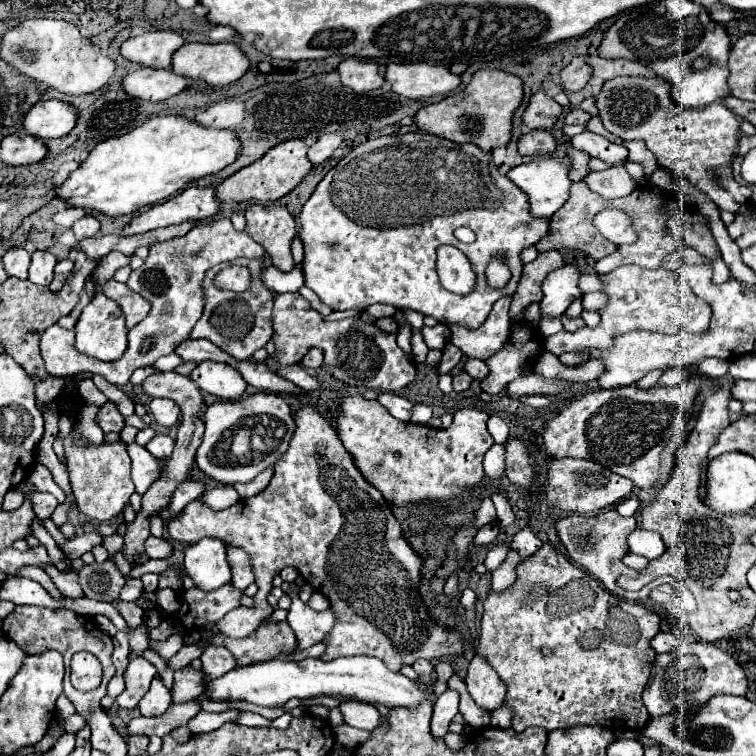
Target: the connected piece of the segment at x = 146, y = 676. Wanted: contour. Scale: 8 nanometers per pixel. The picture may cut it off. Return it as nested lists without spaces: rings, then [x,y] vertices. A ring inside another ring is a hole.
[[[133,659],[127,665],[125,673],[127,673],[127,687],[117,697],[117,705],[125,709],[133,709],[141,701],[141,697],[149,691],[149,683],[157,675],[157,669],[145,659]]]

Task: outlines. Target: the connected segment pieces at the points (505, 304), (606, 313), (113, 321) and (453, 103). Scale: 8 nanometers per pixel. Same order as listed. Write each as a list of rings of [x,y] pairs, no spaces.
[[[501,297],[495,301],[487,321],[479,329],[467,329],[458,325],[449,325],[450,342],[459,347],[467,357],[477,357],[487,361],[495,351],[505,345],[511,323],[509,323],[509,303],[511,297]]]
[[[635,265],[617,267],[609,275],[603,275],[605,293],[609,295],[609,305],[601,311],[601,323],[595,329],[587,329],[585,333],[567,333],[561,331],[557,335],[547,337],[545,349],[561,355],[565,351],[575,351],[581,347],[593,349],[609,349],[615,341],[615,335],[629,331],[655,331],[655,333],[677,333],[679,329],[687,329],[691,333],[701,333],[711,323],[711,305],[695,297],[687,283],[681,283],[673,271],[667,269],[643,269]]]
[[[95,293],[93,299],[87,303],[83,309],[77,325],[75,325],[77,337],[75,337],[75,349],[79,353],[97,357],[101,361],[115,361],[121,357],[121,353],[127,349],[127,327],[125,327],[125,317],[119,305],[111,301],[109,297],[103,297],[103,293]]]
[[[479,69],[473,73],[471,83],[459,95],[451,95],[445,101],[419,109],[415,123],[427,133],[441,135],[455,143],[475,143],[481,149],[491,151],[493,147],[505,145],[509,141],[511,119],[515,109],[521,105],[521,99],[523,87],[519,77],[499,69]]]

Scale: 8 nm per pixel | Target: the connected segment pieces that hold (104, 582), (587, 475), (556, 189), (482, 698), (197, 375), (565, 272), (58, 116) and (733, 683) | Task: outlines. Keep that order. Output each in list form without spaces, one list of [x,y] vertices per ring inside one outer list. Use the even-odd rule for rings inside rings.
[[[107,559],[105,563],[85,565],[79,571],[79,583],[85,597],[111,603],[113,599],[119,599],[119,593],[123,591],[127,577],[117,569],[113,559]]]
[[[549,459],[549,479],[545,487],[545,499],[551,507],[587,515],[591,511],[599,511],[603,507],[609,507],[617,503],[619,499],[627,497],[633,491],[633,481],[619,477],[617,473],[611,473],[609,469],[591,463],[587,459]]]
[[[547,155],[547,157],[533,157],[527,163],[521,163],[517,167],[513,167],[507,177],[521,187],[527,197],[529,197],[529,205],[531,205],[531,215],[533,217],[551,217],[569,197],[569,189],[571,189],[571,179],[569,179],[569,163],[555,157],[555,155]]]
[[[479,655],[474,656],[470,662],[465,683],[473,701],[483,709],[497,709],[505,701],[507,685],[503,685],[499,675]]]
[[[201,361],[191,373],[191,379],[201,391],[211,393],[219,399],[235,401],[243,395],[247,383],[237,369],[219,361]]]
[[[565,265],[547,275],[547,279],[543,281],[543,299],[539,303],[543,315],[563,315],[575,299],[583,297],[579,289],[579,277],[581,273],[577,265]]]
[[[39,101],[23,119],[23,131],[33,133],[39,139],[63,137],[75,127],[77,111],[65,101]]]
[[[683,643],[675,647],[669,655],[657,655],[653,663],[653,673],[649,687],[643,691],[643,703],[649,711],[649,717],[667,715],[677,711],[695,711],[701,709],[715,695],[745,695],[747,677],[743,667],[723,649],[713,647],[711,643]],[[669,655],[677,657],[679,663],[671,667]]]

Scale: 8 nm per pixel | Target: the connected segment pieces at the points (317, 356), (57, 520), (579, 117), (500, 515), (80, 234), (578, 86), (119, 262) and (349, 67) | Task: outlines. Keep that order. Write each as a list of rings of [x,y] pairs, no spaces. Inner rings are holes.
[[[311,349],[303,359],[301,359],[301,365],[303,367],[309,367],[309,369],[317,369],[323,365],[323,351],[321,349]]]
[[[65,499],[65,503],[61,503],[57,509],[55,509],[55,513],[53,513],[53,523],[55,525],[65,525],[67,523],[67,511],[69,511],[69,507],[71,507],[71,501],[69,499]]]
[[[571,107],[571,109],[567,111],[567,115],[565,115],[565,123],[567,123],[567,125],[585,125],[589,119],[591,119],[591,115],[585,113],[585,111],[579,109],[579,107]]]
[[[493,493],[491,499],[493,499],[495,507],[497,507],[497,519],[499,519],[499,525],[501,525],[501,527],[511,525],[511,523],[515,521],[515,515],[513,515],[513,509],[511,509],[509,501],[505,499],[505,495],[501,495],[501,493]]]
[[[85,215],[85,217],[81,217],[79,221],[73,223],[73,233],[75,233],[77,241],[83,241],[87,237],[97,235],[97,231],[99,231],[99,221],[91,215]]]
[[[583,55],[573,57],[573,61],[561,71],[561,83],[565,89],[581,91],[591,79],[591,65],[587,65]]]
[[[115,251],[115,253],[107,253],[107,255],[99,261],[97,269],[93,271],[93,273],[95,273],[95,287],[103,285],[103,281],[109,281],[109,279],[113,277],[113,273],[115,273],[117,269],[125,267],[129,261],[131,261],[131,259],[125,257],[123,253],[117,253],[117,251]]]
[[[343,59],[337,67],[341,83],[355,91],[371,91],[383,85],[383,75],[373,61],[367,59]]]

